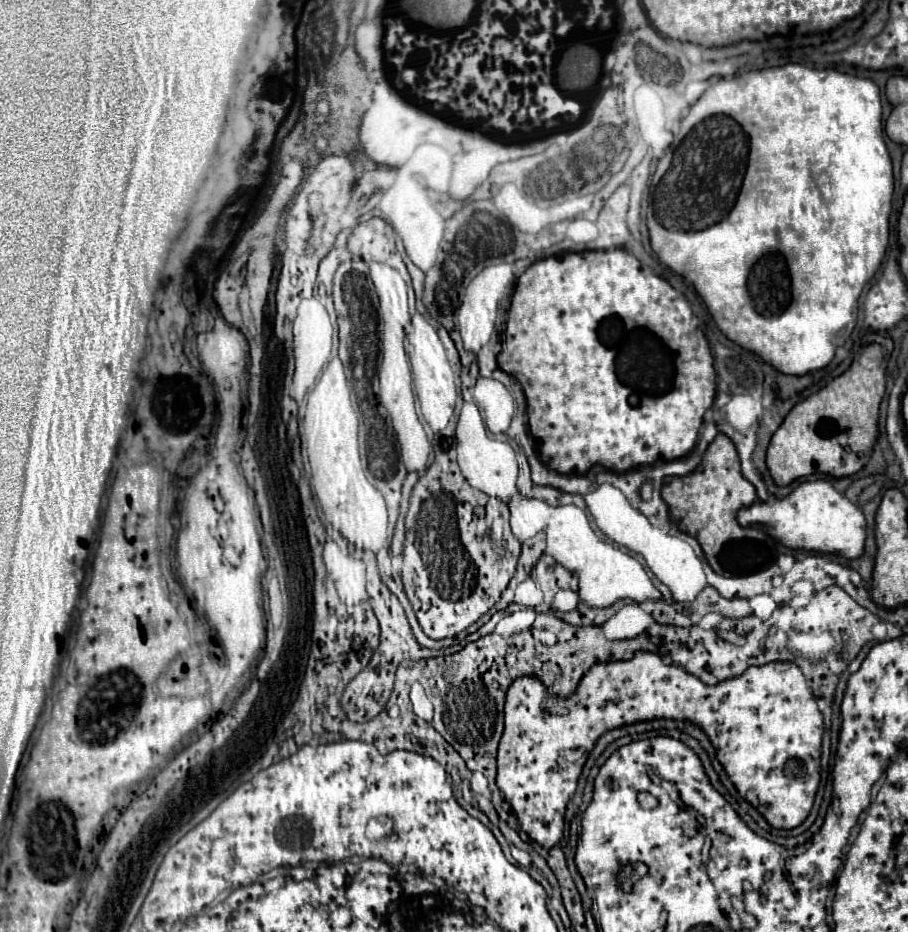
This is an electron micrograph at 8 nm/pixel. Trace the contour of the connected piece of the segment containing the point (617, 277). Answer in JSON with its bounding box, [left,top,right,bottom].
[498,249,716,475]

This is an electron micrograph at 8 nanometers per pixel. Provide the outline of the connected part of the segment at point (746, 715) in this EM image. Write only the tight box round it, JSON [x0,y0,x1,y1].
[496,651,822,849]

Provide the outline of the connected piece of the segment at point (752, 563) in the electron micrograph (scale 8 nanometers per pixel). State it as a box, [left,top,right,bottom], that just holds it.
[662,433,776,577]

